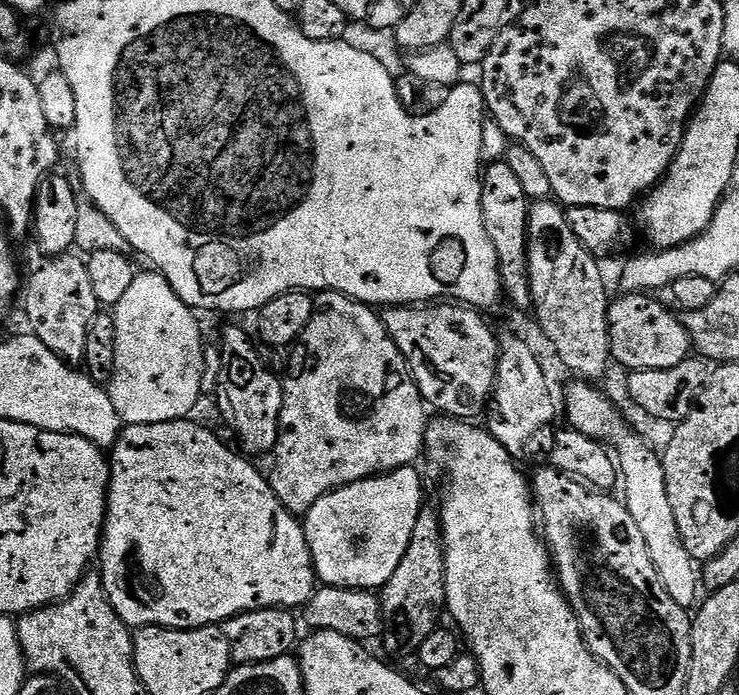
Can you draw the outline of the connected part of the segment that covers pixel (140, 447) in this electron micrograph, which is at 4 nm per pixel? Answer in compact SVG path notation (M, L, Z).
M185 418L183 420L171 420L170 422L158 422L157 424L130 424L121 431L120 437L116 439L116 443L110 449L110 463L112 466L112 477L108 483L108 514L104 522L104 535L101 541L100 554L98 557L98 571L100 577L104 580L104 589L108 595L108 601L114 606L114 610L122 618L122 622L126 622L128 627L135 630L137 628L207 628L209 626L223 625L225 620L234 618L243 612L253 612L254 610L262 610L263 608L287 608L289 610L303 609L318 587L318 577L316 567L312 564L312 555L310 554L310 546L306 542L306 534L304 533L304 525L293 513L286 510L286 506L282 506L282 502L274 494L269 477L264 476L251 464L253 462L247 455L241 454L239 451L231 452L214 433L208 428L203 428L200 424L195 424L195 419Z

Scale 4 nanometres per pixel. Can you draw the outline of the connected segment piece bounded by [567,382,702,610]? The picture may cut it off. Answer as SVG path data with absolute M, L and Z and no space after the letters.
M576 382L576 385L574 385L573 388L569 390L567 423L571 425L571 427L575 428L577 432L581 432L590 438L594 438L595 440L603 442L609 449L615 450L618 453L618 476L622 481L622 488L624 484L625 496L623 496L622 503L624 503L630 510L630 518L634 518L634 523L637 524L638 530L642 534L642 538L644 541L646 541L646 550L650 550L650 562L654 562L654 570L658 570L658 578L662 578L662 586L666 586L666 591L669 592L670 598L674 598L674 602L678 602L678 606L682 606L686 610L695 609L702 596L702 572L698 567L697 561L693 560L690 550L686 550L686 546L682 542L682 534L678 534L678 522L674 519L674 510L670 506L670 494L666 494L666 474L664 473L664 461L662 459L661 453L657 451L657 449L655 452L655 450L652 449L651 446L648 445L647 442L644 441L643 438L640 437L639 434L636 433L635 430L632 429L622 417L620 417L620 412L615 408L614 405L612 405L611 398L608 397L606 393L599 392L596 387L597 385L592 382Z

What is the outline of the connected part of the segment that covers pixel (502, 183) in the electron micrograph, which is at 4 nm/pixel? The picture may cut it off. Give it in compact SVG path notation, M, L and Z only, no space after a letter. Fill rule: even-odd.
M492 162L482 172L482 218L486 222L486 234L490 234L490 242L494 242L494 254L498 254L498 270L500 281L504 286L503 293L516 308L533 307L532 286L528 277L528 210L530 201L526 190L522 190L519 179L503 162Z

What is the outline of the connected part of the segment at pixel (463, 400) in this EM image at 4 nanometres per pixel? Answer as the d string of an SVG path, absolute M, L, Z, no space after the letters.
M433 302L427 306L397 304L385 307L382 312L386 330L394 346L398 346L408 369L412 371L425 405L432 407L433 404L437 413L469 422L475 421L475 416L483 417L493 399L496 390L496 363L500 357L497 333L492 333L491 326L480 316L483 315L477 309L459 302Z

